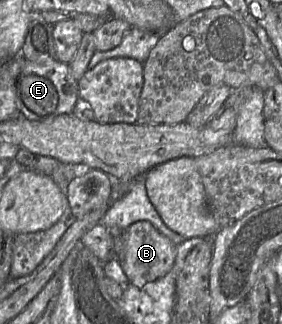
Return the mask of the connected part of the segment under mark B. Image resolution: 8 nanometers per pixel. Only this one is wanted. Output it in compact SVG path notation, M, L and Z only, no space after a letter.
M138 221L122 231L124 250L119 262L128 277L128 282L142 287L164 277L174 266L177 245L148 221Z

